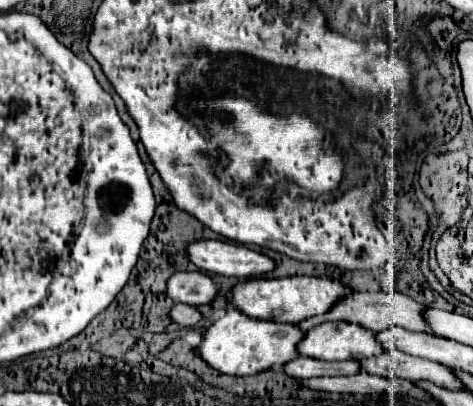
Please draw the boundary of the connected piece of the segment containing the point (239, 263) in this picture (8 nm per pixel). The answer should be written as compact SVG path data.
M201 240L189 246L191 262L205 272L249 280L275 270L275 260L247 246L223 240Z

